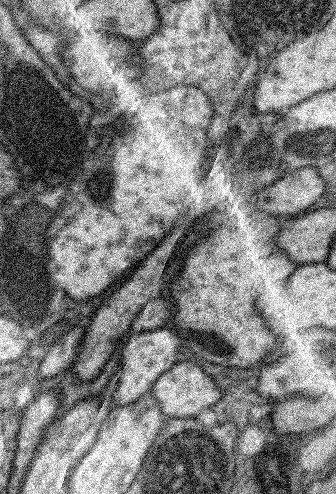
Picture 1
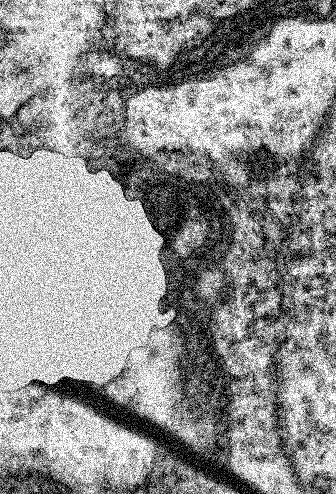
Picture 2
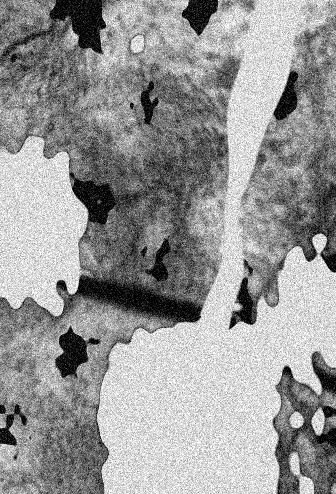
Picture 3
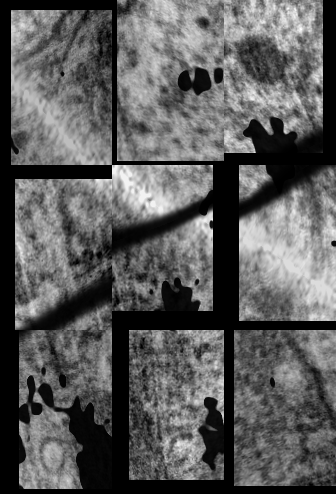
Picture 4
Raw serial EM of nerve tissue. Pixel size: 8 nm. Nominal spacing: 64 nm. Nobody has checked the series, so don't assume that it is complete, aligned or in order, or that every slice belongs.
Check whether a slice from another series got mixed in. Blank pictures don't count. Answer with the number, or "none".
1

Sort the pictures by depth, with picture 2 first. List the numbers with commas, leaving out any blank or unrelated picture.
2, 3, 4

